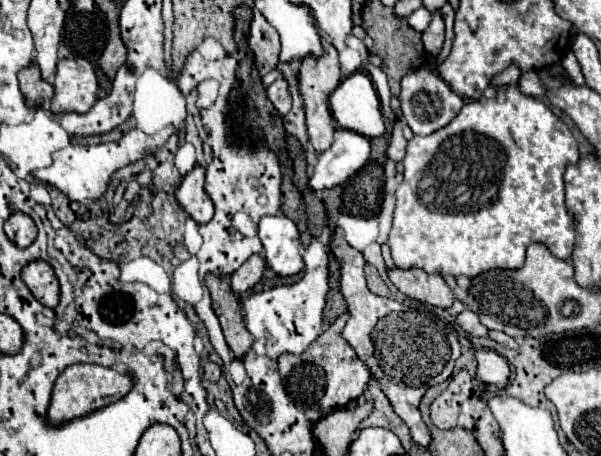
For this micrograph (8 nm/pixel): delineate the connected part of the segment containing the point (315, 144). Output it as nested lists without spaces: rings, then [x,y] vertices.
[[[324,42],[324,56],[320,60],[302,60],[300,74],[298,74],[298,90],[304,102],[304,114],[306,114],[306,130],[308,130],[308,140],[316,152],[324,152],[332,144],[332,134],[334,134],[334,120],[328,110],[328,98],[332,90],[340,84],[342,74],[340,74],[340,64],[338,64],[338,52],[332,46],[332,42]]]

